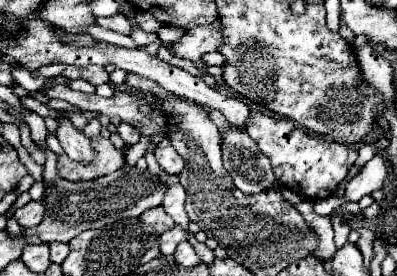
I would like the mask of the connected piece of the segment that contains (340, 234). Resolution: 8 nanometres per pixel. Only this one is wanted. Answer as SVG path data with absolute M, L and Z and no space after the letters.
M331 214L331 224L333 224L333 230L335 230L335 244L337 244L337 248L341 248L347 242L347 236L351 232L349 218L343 218L339 214Z

